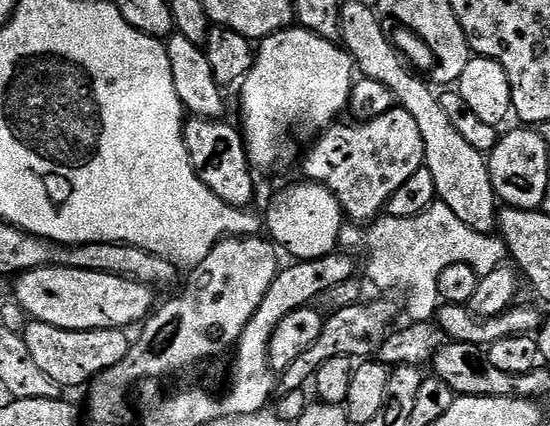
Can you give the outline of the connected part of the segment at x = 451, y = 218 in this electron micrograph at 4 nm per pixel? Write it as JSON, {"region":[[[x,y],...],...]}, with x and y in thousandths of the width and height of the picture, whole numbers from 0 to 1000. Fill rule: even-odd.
{"region":[[[796,469],[758,507],[695,505],[662,540],[667,592],[664,634],[669,653],[693,681],[738,685],[736,723],[747,756],[782,756],[789,749],[791,723],[784,718],[784,704],[796,702],[795,660],[816,622],[853,620],[878,650],[916,622],[925,601],[913,556],[867,547],[864,538],[838,523],[824,493]]]}

